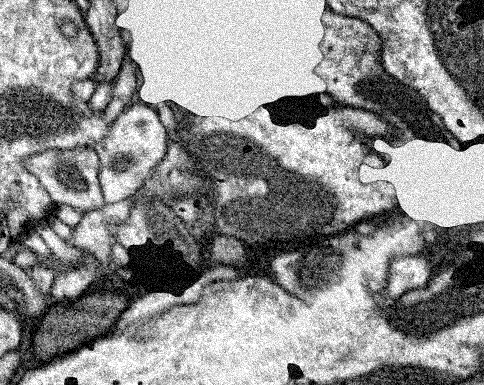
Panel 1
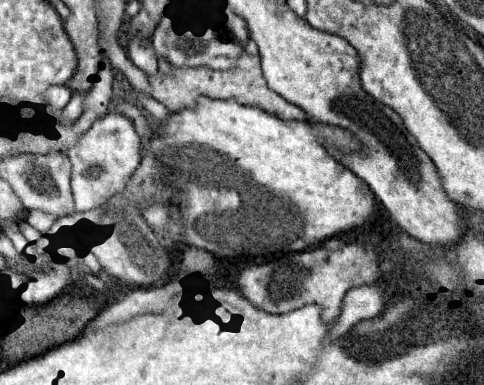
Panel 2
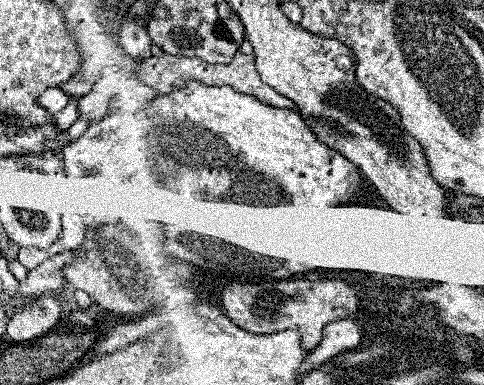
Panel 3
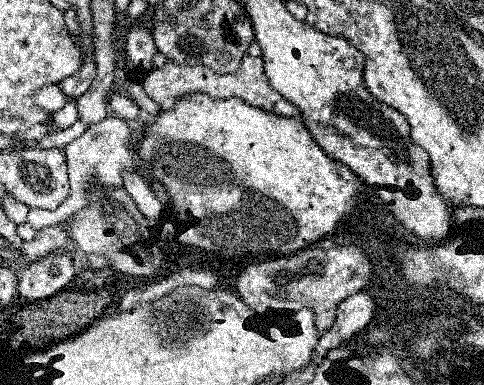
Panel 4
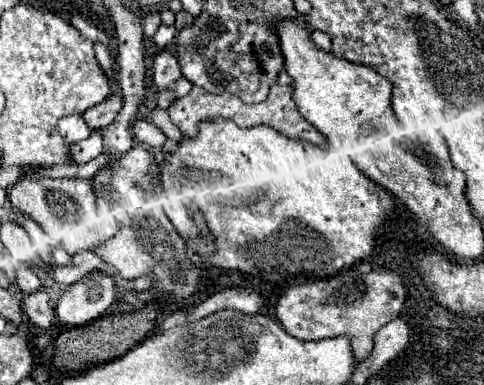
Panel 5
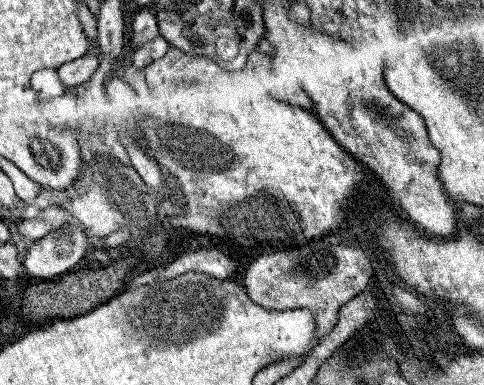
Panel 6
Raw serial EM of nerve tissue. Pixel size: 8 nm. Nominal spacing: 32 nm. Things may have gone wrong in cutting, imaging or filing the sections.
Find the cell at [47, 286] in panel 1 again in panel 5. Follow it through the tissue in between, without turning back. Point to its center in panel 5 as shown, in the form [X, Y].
[38, 306]

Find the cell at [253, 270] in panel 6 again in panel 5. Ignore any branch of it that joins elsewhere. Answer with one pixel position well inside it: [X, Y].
[352, 304]

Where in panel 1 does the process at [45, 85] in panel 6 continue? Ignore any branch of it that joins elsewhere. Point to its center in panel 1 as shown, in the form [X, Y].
[85, 89]

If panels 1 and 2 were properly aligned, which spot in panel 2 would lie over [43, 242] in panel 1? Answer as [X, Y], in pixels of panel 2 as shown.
[14, 247]

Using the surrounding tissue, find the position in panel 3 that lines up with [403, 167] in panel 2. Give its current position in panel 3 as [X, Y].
[395, 154]

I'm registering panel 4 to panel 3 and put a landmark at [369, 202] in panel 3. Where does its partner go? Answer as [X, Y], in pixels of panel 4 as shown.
[378, 221]

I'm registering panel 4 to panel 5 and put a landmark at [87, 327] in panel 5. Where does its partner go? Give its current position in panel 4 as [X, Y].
[47, 301]

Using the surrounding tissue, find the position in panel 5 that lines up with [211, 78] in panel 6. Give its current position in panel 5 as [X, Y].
[235, 111]

